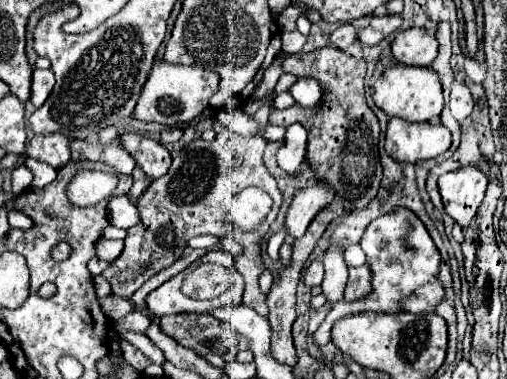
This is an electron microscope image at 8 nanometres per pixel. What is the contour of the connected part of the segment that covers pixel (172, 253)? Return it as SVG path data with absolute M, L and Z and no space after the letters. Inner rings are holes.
M221 129L213 141L195 139L183 147L179 157L173 159L167 175L153 181L141 195L137 203L139 223L127 231L123 253L103 271L103 277L111 283L113 293L129 299L147 279L173 265L183 255L183 249L191 237L207 233L225 237L225 229L229 229L229 225L233 233L235 227L223 207L223 201L231 199L245 187L259 187L273 199L269 215L257 227L257 235L263 237L275 221L281 205L277 181L265 169L261 159L265 145L267 141L261 137L241 137L229 129Z

